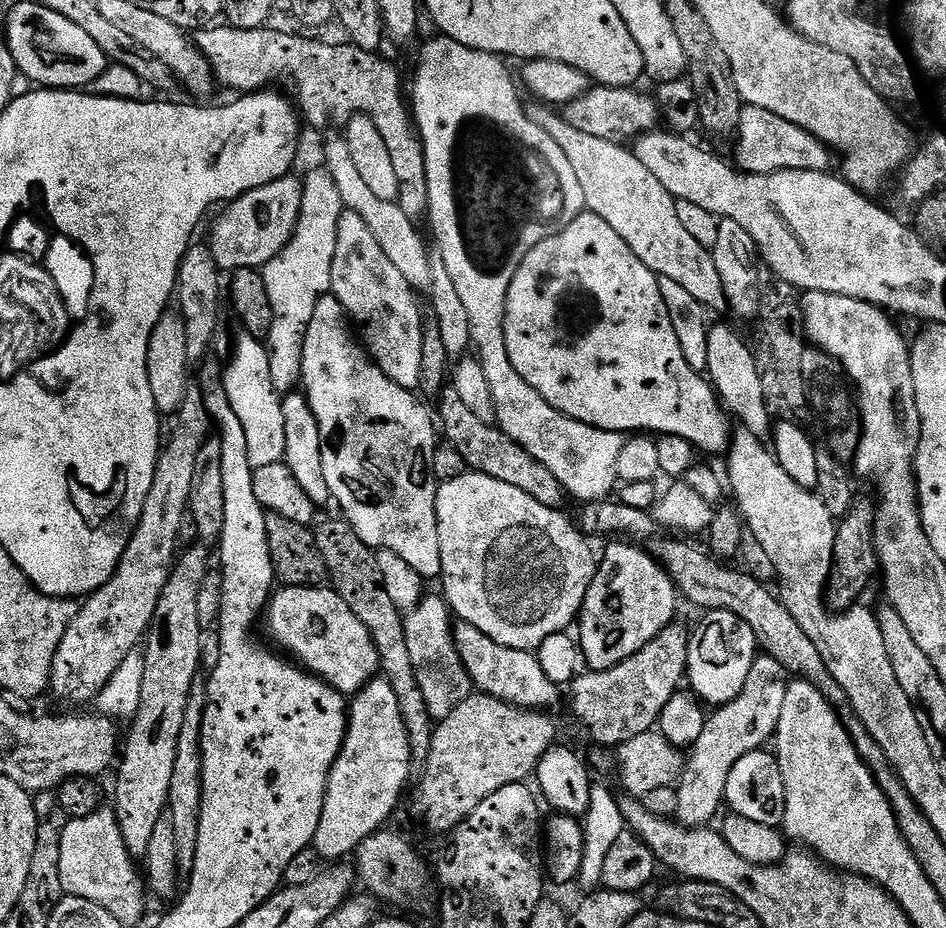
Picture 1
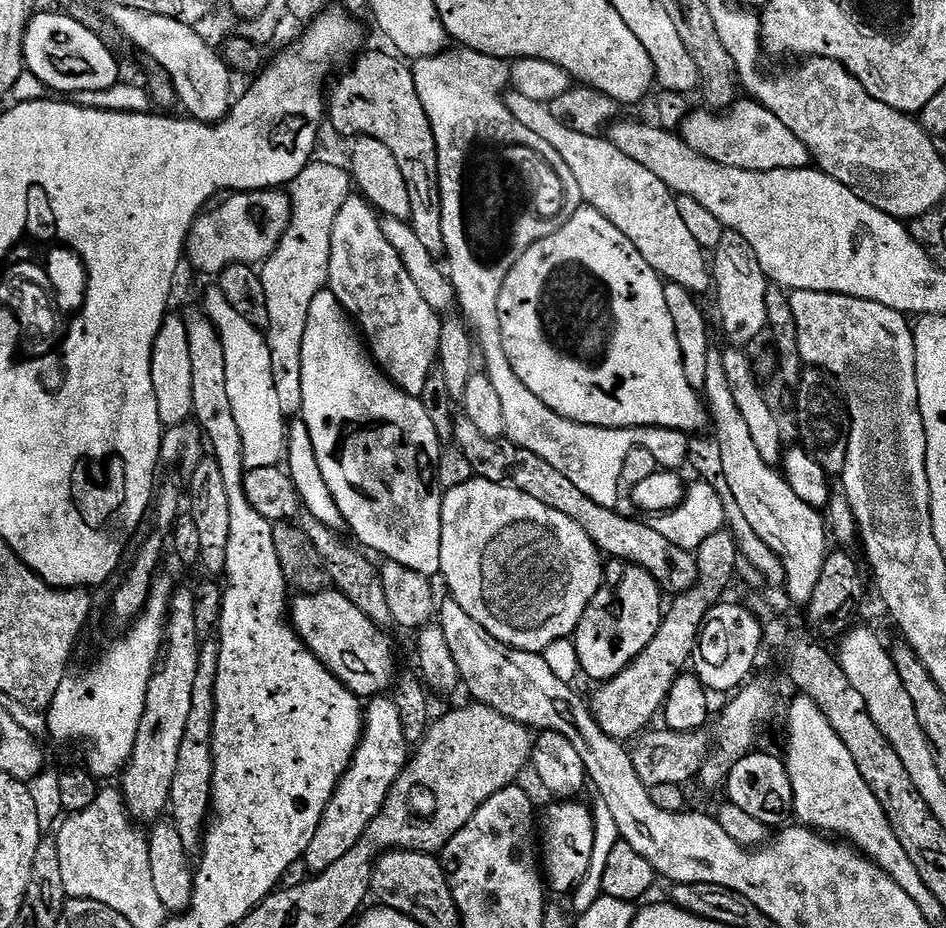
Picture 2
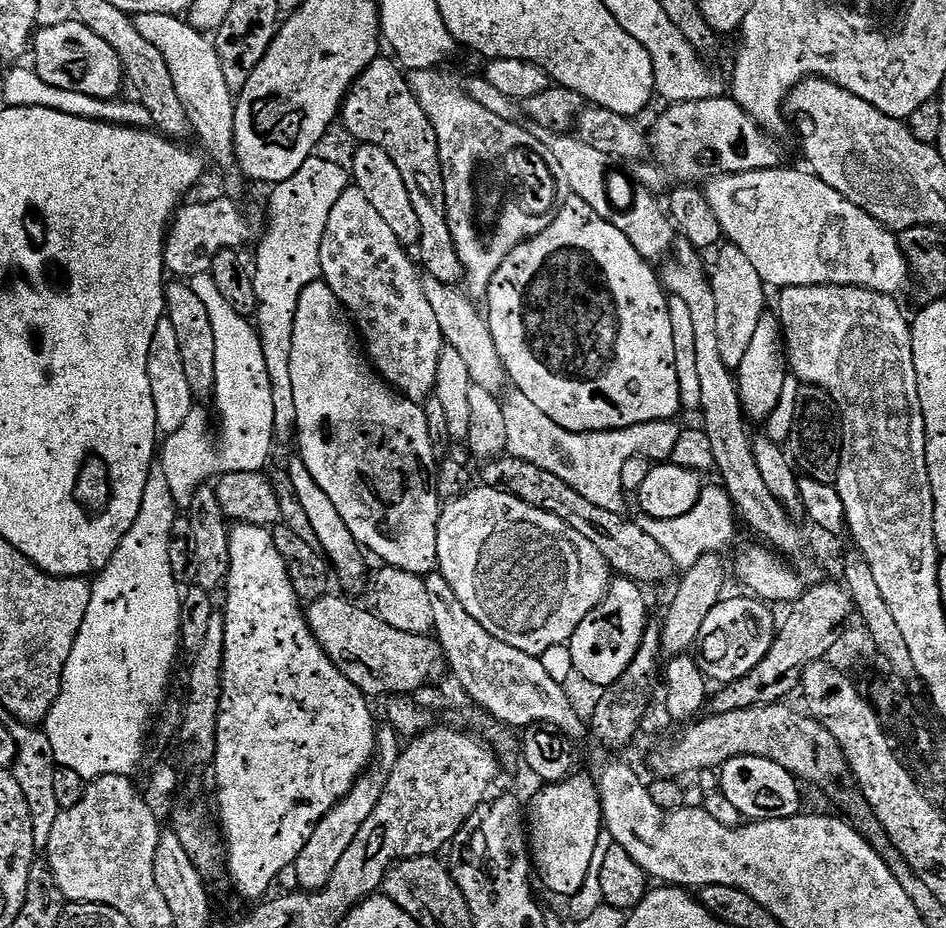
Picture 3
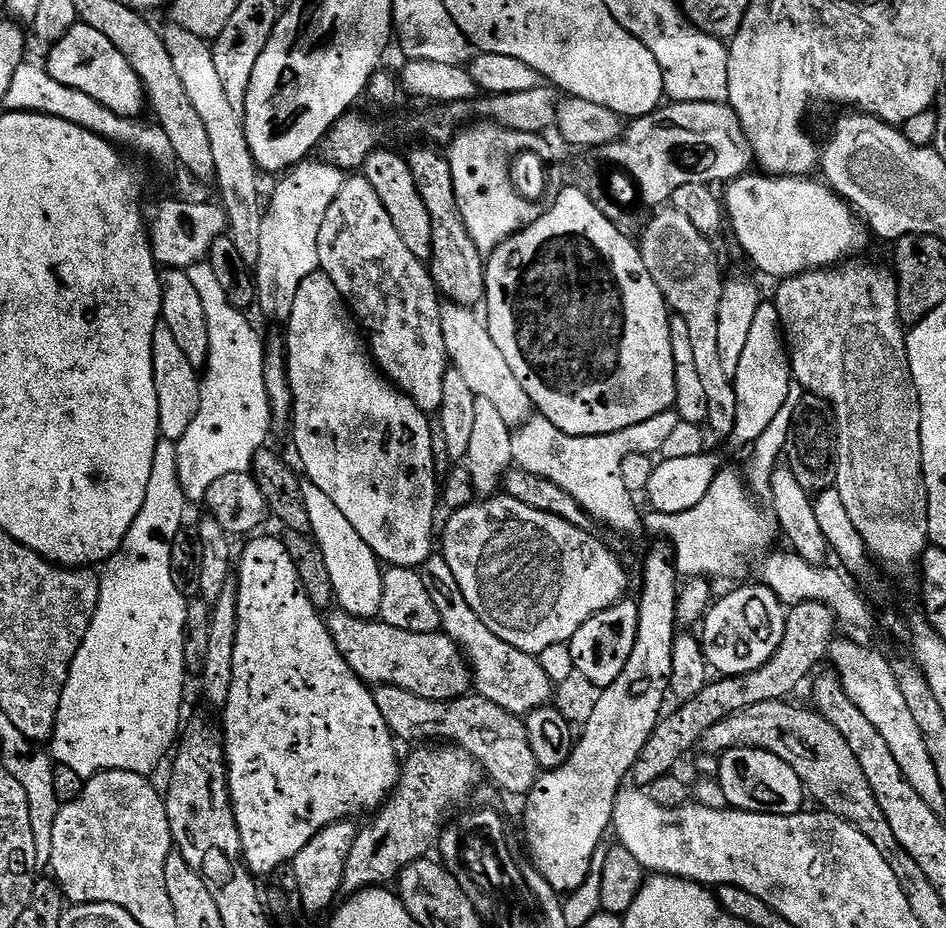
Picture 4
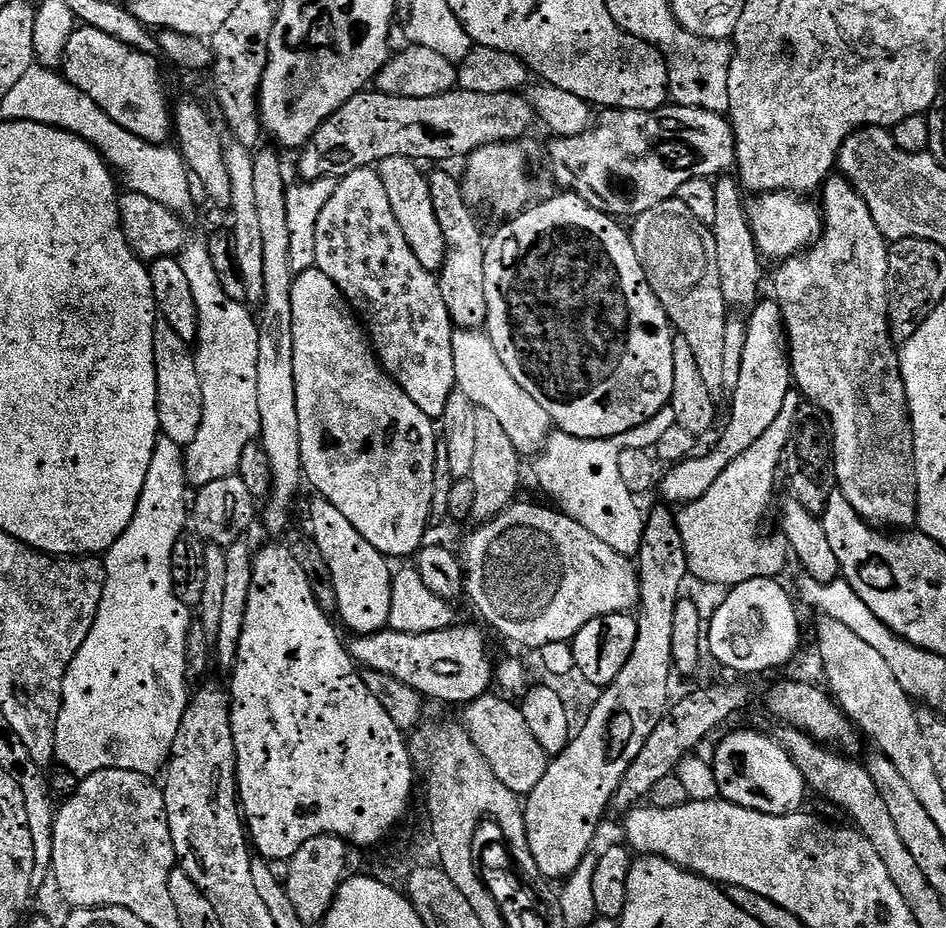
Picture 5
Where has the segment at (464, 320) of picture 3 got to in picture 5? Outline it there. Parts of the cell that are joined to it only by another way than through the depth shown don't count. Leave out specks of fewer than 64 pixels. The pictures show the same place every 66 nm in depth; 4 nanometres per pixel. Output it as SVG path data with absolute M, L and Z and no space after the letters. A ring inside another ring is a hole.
M456 330L452 333L452 345L457 389L464 392L477 408L485 408L494 414L494 419L506 430L510 442L514 442L517 453L539 453L554 428L550 414L546 414L546 410L542 410L542 406L538 406L538 402L534 402L534 398L530 398L518 382L514 382L502 358L498 358L492 339L480 330Z

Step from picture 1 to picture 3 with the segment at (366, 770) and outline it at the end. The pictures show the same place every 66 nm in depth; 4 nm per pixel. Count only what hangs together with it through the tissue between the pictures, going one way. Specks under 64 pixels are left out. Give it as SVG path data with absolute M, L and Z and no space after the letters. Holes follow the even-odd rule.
M384 726L379 729L378 764L380 760L382 768L373 767L356 781L355 786L328 811L326 818L322 818L322 822L314 826L314 834L310 834L310 842L306 842L306 846L302 846L302 854L298 854L295 866L298 870L298 882L303 891L318 892L326 886L326 882L330 882L338 862L342 859L342 854L346 854L350 842L358 838L358 830L362 830L362 822L366 822L366 818L374 814L374 806L378 806L378 798L382 798L388 781L385 770L392 768L394 762L398 762L401 747L401 737L396 735L393 728Z

